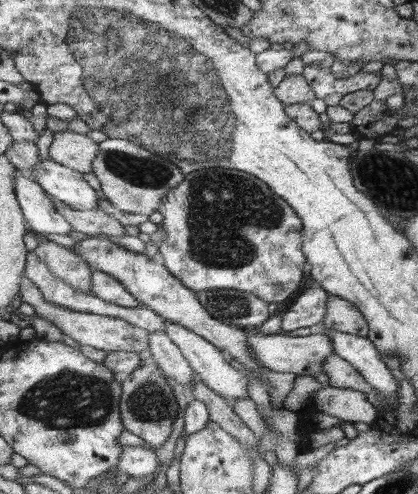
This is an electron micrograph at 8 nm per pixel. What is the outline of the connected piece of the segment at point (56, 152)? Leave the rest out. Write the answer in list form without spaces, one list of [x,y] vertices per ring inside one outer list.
[[[73,130],[54,132],[49,146],[49,156],[65,166],[82,173],[92,172],[93,163],[100,149],[100,143],[95,142],[85,134],[77,134]]]

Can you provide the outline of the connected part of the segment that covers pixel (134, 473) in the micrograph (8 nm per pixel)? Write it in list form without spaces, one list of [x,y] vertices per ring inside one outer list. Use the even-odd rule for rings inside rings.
[[[151,445],[124,446],[118,470],[133,478],[141,478],[159,470],[159,458]]]

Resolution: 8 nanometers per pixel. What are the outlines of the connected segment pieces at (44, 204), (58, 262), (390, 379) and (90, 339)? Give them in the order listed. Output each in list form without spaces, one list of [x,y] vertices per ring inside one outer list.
[[[17,171],[14,177],[15,194],[31,232],[68,235],[73,230],[71,223],[55,208],[50,195],[32,175]]]
[[[43,239],[34,251],[57,278],[63,279],[73,288],[94,293],[92,276],[95,270],[73,249],[58,242]]]
[[[320,326],[318,331],[330,336],[334,352],[351,362],[377,390],[388,397],[398,397],[398,380],[386,366],[378,346],[369,337],[360,337],[325,326]]]
[[[26,276],[22,278],[21,284],[20,295],[24,302],[34,307],[35,314],[45,320],[49,320],[49,322],[77,343],[104,350],[108,353],[117,352],[118,350],[138,353],[143,352],[143,350],[150,350],[150,332],[148,330],[135,326],[123,318],[78,311],[49,302],[42,293],[42,290]]]

